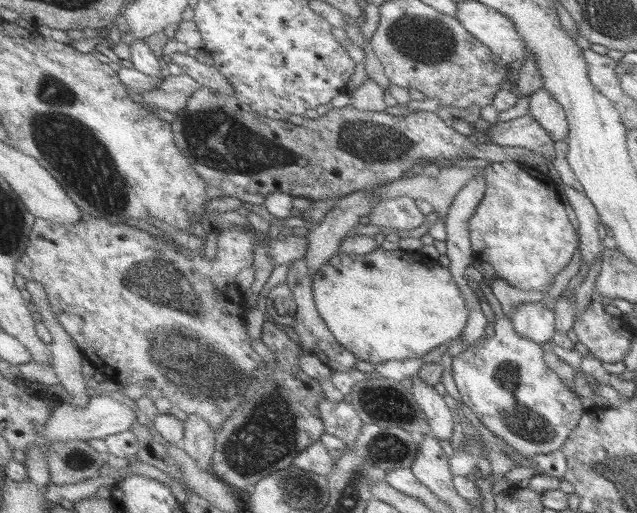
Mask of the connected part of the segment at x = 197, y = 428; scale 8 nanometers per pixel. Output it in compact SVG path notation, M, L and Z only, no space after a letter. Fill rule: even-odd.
M187 416L184 439L176 445L186 450L204 471L212 473L212 459L217 450L217 433L202 416Z

